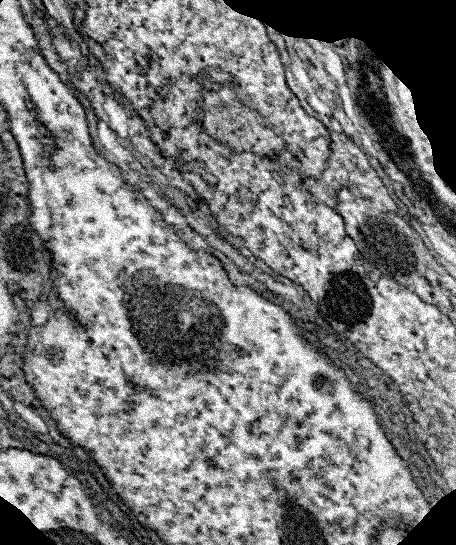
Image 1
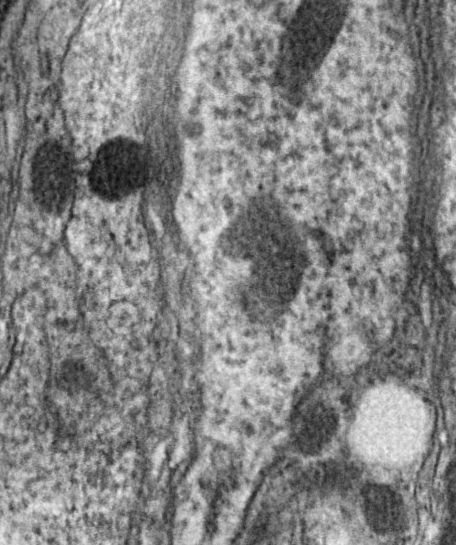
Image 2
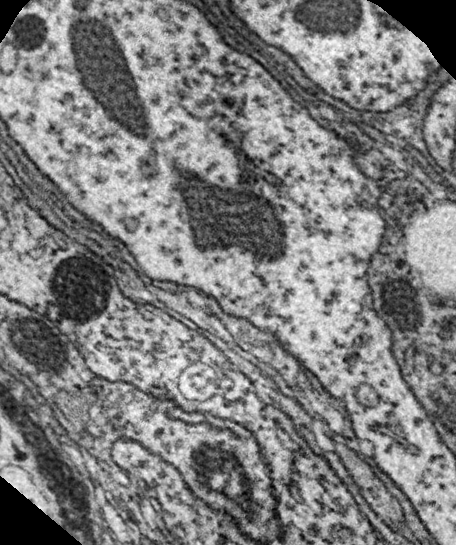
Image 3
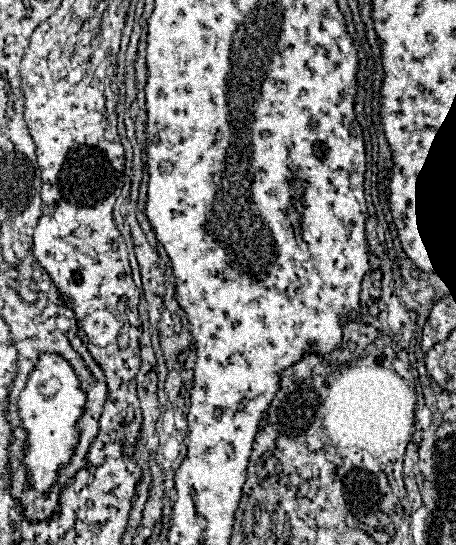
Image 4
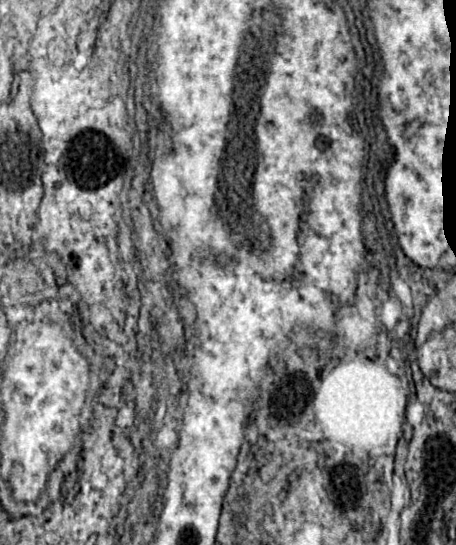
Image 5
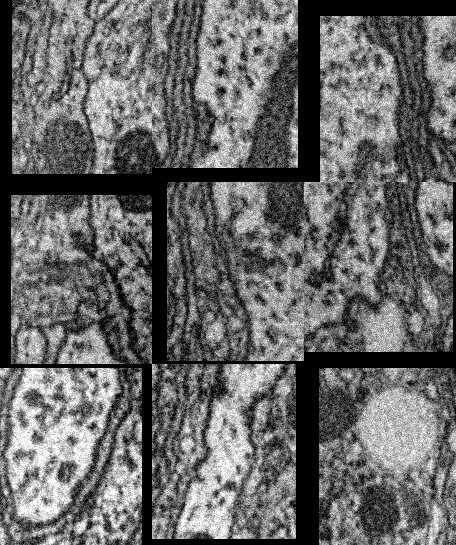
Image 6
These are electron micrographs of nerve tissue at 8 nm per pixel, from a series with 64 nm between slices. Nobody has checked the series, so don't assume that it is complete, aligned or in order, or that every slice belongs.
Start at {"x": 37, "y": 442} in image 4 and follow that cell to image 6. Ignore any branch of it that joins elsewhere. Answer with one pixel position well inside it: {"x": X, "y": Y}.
{"x": 62, "y": 409}

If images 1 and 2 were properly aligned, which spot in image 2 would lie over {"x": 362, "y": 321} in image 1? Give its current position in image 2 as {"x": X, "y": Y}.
{"x": 120, "y": 143}

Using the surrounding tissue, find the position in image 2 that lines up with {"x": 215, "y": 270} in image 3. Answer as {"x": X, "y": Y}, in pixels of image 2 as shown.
{"x": 222, "y": 261}

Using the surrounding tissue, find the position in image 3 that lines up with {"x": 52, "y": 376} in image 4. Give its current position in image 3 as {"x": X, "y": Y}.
{"x": 201, "y": 451}

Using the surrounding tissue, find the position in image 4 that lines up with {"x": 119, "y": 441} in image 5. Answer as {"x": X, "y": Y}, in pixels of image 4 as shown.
{"x": 128, "y": 455}

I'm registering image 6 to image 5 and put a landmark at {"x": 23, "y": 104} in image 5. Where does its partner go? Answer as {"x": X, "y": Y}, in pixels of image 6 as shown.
{"x": 72, "y": 103}

